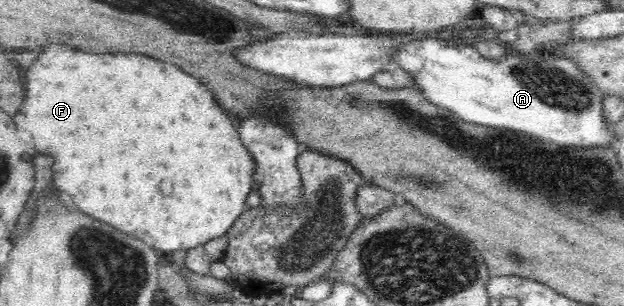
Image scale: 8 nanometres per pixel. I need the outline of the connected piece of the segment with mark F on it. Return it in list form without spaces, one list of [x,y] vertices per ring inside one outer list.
[[[50,45],[38,57],[38,61],[28,69],[28,105],[24,105],[24,109],[16,117],[16,121],[21,125],[18,131],[24,135],[25,128],[27,128],[29,139],[35,145],[36,152],[52,157],[52,161],[54,161],[52,171],[54,171],[56,187],[62,189],[64,193],[68,193],[70,199],[74,201],[74,205],[84,209],[84,213],[124,231],[128,235],[134,235],[138,239],[142,239],[142,235],[148,235],[147,244],[161,254],[168,255],[173,251],[180,251],[180,249],[187,252],[189,249],[202,247],[208,241],[228,233],[235,221],[245,212],[246,199],[252,193],[252,187],[257,184],[255,180],[256,158],[242,143],[240,133],[238,133],[236,125],[232,123],[232,119],[224,113],[224,109],[216,103],[214,95],[206,87],[207,85],[200,83],[196,77],[184,75],[178,67],[174,67],[170,63],[154,61],[150,57],[136,54],[120,55],[120,53],[118,55],[110,55],[110,53],[92,55],[92,53],[76,51],[70,45]]]

